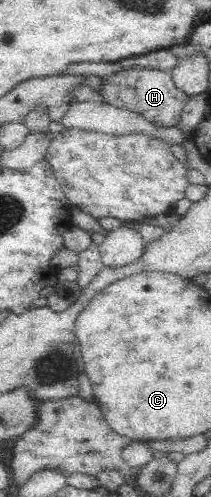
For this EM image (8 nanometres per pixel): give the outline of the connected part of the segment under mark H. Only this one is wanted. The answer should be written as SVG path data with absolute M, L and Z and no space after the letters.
M133 63L131 67L123 67L111 75L97 77L97 80L100 81L97 91L105 102L115 107L130 109L157 128L173 127L191 99L191 96L177 87L171 70L160 67L138 67Z

